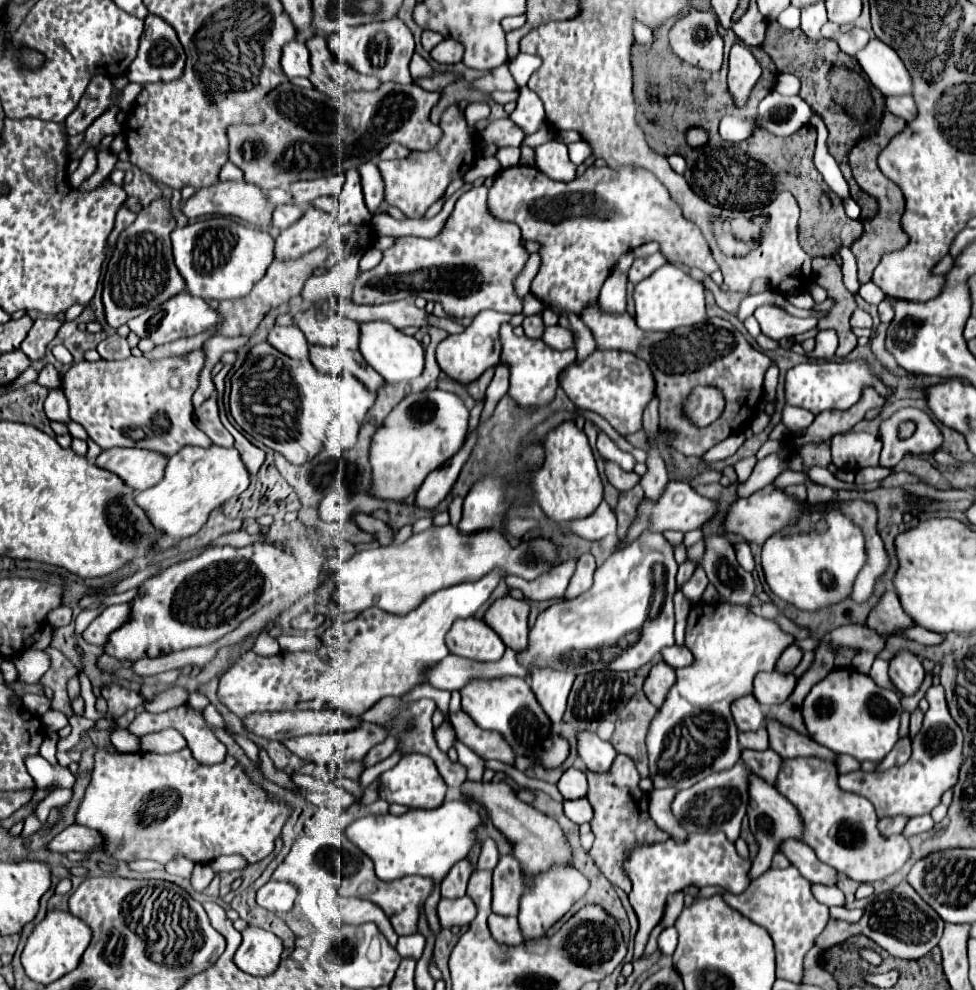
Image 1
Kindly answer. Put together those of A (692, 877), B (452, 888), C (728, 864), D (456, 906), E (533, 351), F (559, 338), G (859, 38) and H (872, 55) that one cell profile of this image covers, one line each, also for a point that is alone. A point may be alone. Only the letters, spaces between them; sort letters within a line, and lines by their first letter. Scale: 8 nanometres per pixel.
A C
B
D
E
F
G
H

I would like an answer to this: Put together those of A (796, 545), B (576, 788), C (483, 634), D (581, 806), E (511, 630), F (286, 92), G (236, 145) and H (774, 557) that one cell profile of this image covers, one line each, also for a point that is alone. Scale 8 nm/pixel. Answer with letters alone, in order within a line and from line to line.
A H
B
C
D
E
F G

